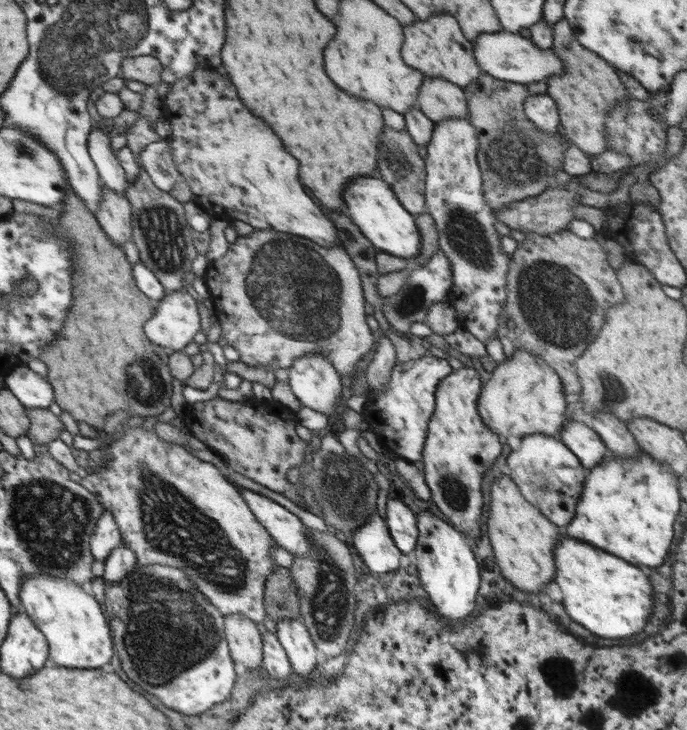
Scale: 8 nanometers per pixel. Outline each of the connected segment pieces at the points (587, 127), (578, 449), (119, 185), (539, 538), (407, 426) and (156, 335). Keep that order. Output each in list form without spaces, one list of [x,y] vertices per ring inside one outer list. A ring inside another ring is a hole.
[[[565,17],[552,27],[553,50],[565,58],[565,72],[557,78],[545,80],[546,95],[556,100],[560,109],[562,134],[566,142],[571,142],[589,157],[601,154],[607,146],[607,127],[605,120],[617,102],[625,96],[624,83],[617,80],[615,70],[599,55],[585,49],[576,40],[575,31],[569,26]]]
[[[573,419],[563,426],[557,438],[562,440],[577,458],[580,458],[587,470],[597,462],[601,462],[605,456],[613,455],[593,429]]]
[[[92,129],[88,140],[88,149],[92,160],[96,163],[101,182],[109,188],[123,193],[126,196],[127,174],[117,158],[116,151],[111,148],[111,134],[105,134],[99,129]]]
[[[503,474],[495,478],[489,490],[489,510],[487,510],[487,538],[491,546],[497,566],[501,568],[501,574],[519,590],[525,590],[525,594],[539,592],[543,584],[551,582],[555,566],[553,566],[553,546],[557,538],[561,536],[561,530],[553,526],[547,518],[543,518],[539,508],[533,507],[527,502],[517,486]]]
[[[427,355],[407,362],[395,362],[382,391],[375,396],[368,393],[361,416],[369,430],[398,458],[421,462],[425,454],[427,421],[434,407],[434,390],[440,378],[452,372],[445,359]]]
[[[184,289],[168,292],[159,302],[157,314],[144,330],[154,343],[172,351],[183,351],[201,330],[201,314],[195,298]]]

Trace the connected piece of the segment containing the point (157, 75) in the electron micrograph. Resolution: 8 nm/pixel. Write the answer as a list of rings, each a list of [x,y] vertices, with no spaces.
[[[142,55],[124,61],[121,77],[160,88],[163,86],[163,74],[164,66],[161,60],[150,55]]]

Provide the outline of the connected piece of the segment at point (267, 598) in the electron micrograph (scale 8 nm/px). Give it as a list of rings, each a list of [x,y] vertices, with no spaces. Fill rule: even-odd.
[[[273,568],[265,579],[264,587],[264,609],[274,622],[282,618],[299,620],[298,596],[288,569]]]

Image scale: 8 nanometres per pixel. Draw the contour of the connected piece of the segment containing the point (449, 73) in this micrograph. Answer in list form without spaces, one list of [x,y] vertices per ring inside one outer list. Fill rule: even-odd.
[[[437,14],[437,18],[417,20],[409,26],[403,26],[403,36],[405,36],[403,38],[405,46],[401,46],[401,58],[407,66],[421,70],[423,76],[441,77],[456,84],[459,88],[465,88],[481,75],[477,62],[471,56],[471,44],[459,32],[459,26],[453,16]]]

